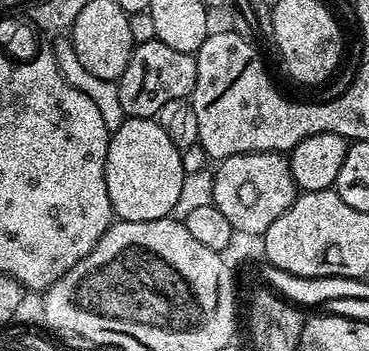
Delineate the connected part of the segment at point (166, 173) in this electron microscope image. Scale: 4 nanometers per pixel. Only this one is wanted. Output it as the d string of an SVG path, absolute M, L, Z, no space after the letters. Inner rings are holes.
M125 117L124 123L111 131L104 171L112 213L119 221L158 220L175 211L185 175L180 152L155 118Z

